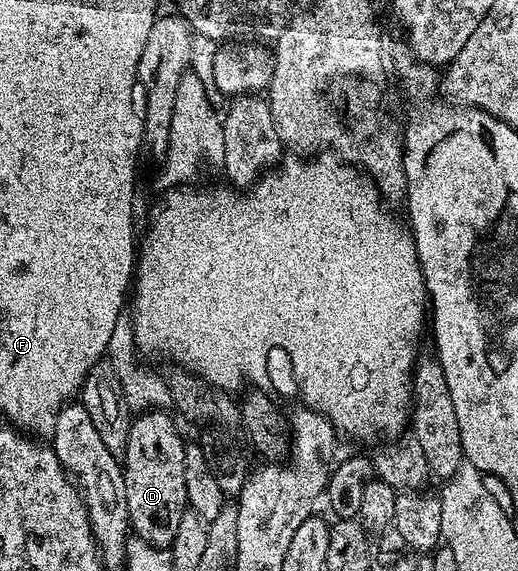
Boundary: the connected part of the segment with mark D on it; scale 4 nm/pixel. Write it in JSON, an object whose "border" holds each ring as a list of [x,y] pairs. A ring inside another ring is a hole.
{"border":[[[151,409],[131,421],[123,469],[131,531],[148,544],[163,548],[172,546],[181,516],[188,510],[184,484],[186,442],[168,415],[165,409]]]}

